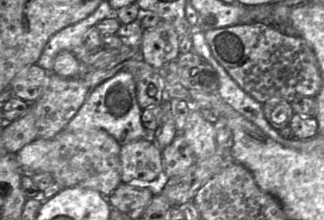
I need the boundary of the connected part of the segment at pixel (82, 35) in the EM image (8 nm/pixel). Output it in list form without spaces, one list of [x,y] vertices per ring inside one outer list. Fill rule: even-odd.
[[[88,16],[84,20],[55,33],[47,42],[37,65],[49,73],[53,72],[54,61],[61,51],[71,51],[86,41],[86,34],[94,27],[94,20]]]

